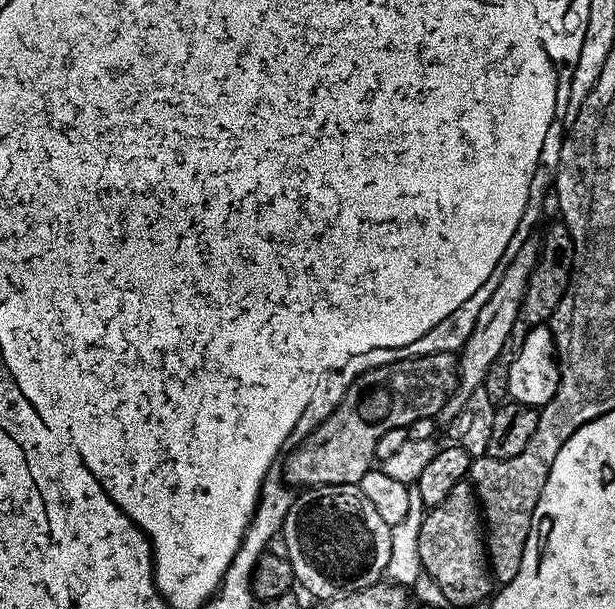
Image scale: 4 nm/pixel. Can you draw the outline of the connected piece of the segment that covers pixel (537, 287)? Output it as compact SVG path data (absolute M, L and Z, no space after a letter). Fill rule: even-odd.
M555 223L555 226L544 237L541 237L539 262L535 264L527 280L527 290L519 308L519 321L513 327L510 337L507 338L501 355L497 355L493 367L489 367L481 386L485 391L489 391L491 401L499 403L507 397L509 367L515 361L515 355L519 351L519 345L523 341L523 336L527 334L527 330L544 324L555 314L557 303L561 303L571 279L571 260L574 254L573 239L562 223Z

